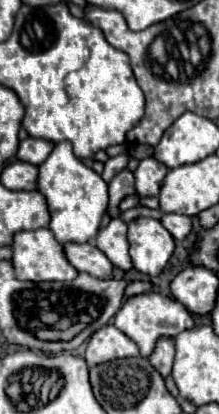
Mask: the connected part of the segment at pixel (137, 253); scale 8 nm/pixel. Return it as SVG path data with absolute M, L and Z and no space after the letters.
M138 217L128 223L128 245L134 269L144 275L158 275L174 251L172 235L152 217Z

